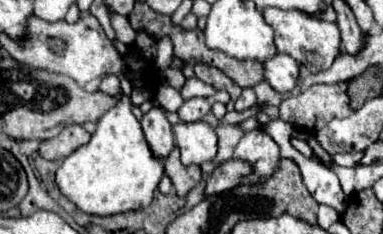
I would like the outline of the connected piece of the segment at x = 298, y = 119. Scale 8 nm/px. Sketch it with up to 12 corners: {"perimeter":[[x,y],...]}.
{"perimeter":[[312,85],[280,105],[280,119],[316,133],[352,115],[340,85]]}

